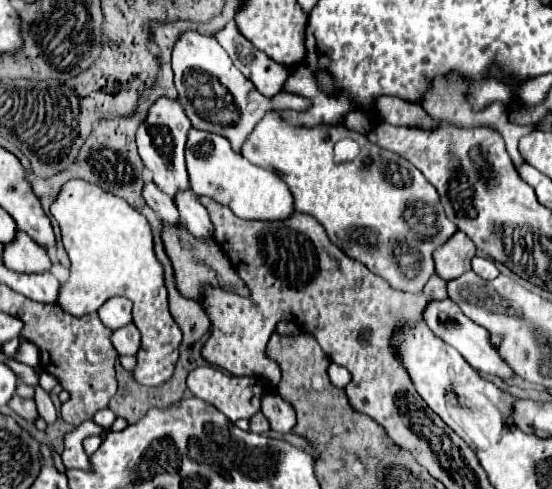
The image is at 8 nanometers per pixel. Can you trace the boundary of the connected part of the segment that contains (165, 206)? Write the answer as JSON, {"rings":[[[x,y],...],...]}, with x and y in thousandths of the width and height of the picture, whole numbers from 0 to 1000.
{"rings":[[[266,374],[266,378],[263,378],[259,403],[263,403],[266,419],[284,436],[284,444],[288,444],[299,460],[332,460],[332,452],[328,452],[321,427],[317,427],[317,419],[313,419],[313,411],[310,411],[299,395],[292,395],[281,374]]]}

